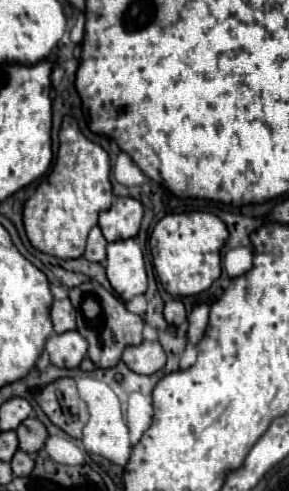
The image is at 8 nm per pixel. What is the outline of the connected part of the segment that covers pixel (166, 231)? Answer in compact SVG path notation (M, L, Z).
M182 212L164 216L150 236L154 268L164 290L172 296L194 296L208 290L220 276L220 248L224 246L226 236L228 230L224 222L214 214Z

